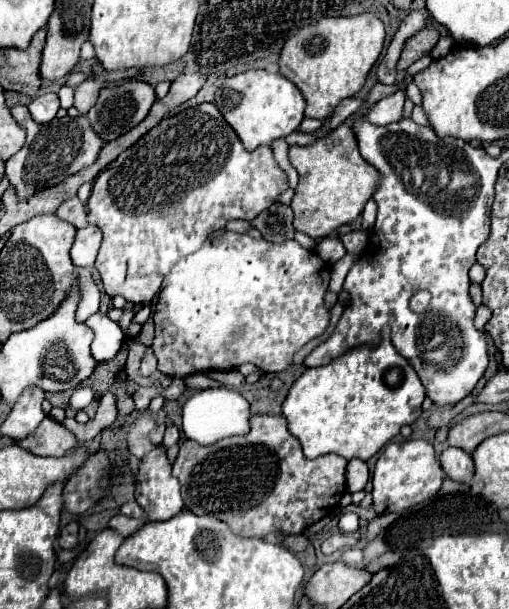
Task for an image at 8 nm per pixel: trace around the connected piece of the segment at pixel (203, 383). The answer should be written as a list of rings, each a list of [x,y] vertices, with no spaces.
[[[191,375],[185,379],[185,385],[189,389],[209,389],[209,387],[221,387],[221,383],[205,377],[205,375]]]

